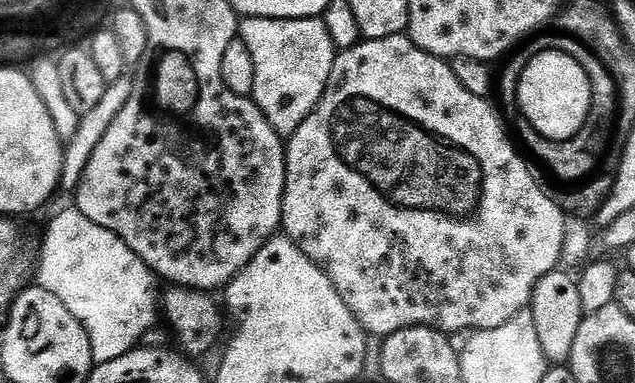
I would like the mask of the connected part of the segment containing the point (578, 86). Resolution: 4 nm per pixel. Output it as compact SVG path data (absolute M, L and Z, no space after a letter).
M546 50L543 54L538 54L522 70L522 75L518 78L518 106L522 109L521 117L536 128L536 132L542 138L550 142L566 142L569 138L574 138L584 128L584 124L590 115L590 105L592 104L592 88L590 87L590 75L587 67L582 66L570 54L561 54L558 50Z

